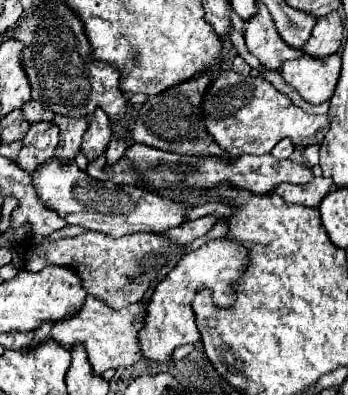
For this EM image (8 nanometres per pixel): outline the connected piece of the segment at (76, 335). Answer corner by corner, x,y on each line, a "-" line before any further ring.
88,296
86,304
82,306
82,310
76,316
54,324
50,338
60,342
62,346
70,346
74,342
84,342
88,360
96,374
102,374
108,368
128,368
134,362
142,360
138,332
144,326
144,318
148,314
146,310
148,310
148,304
144,300
136,302
132,306
120,308
120,310
112,310
106,302
100,302
100,298

